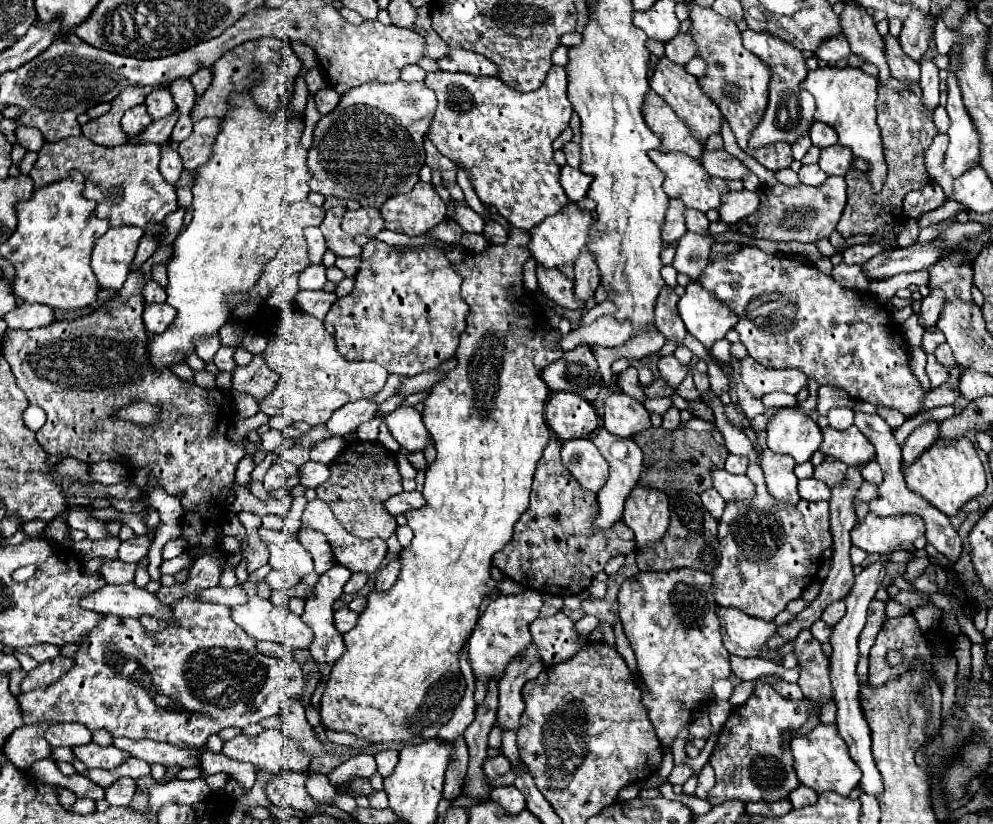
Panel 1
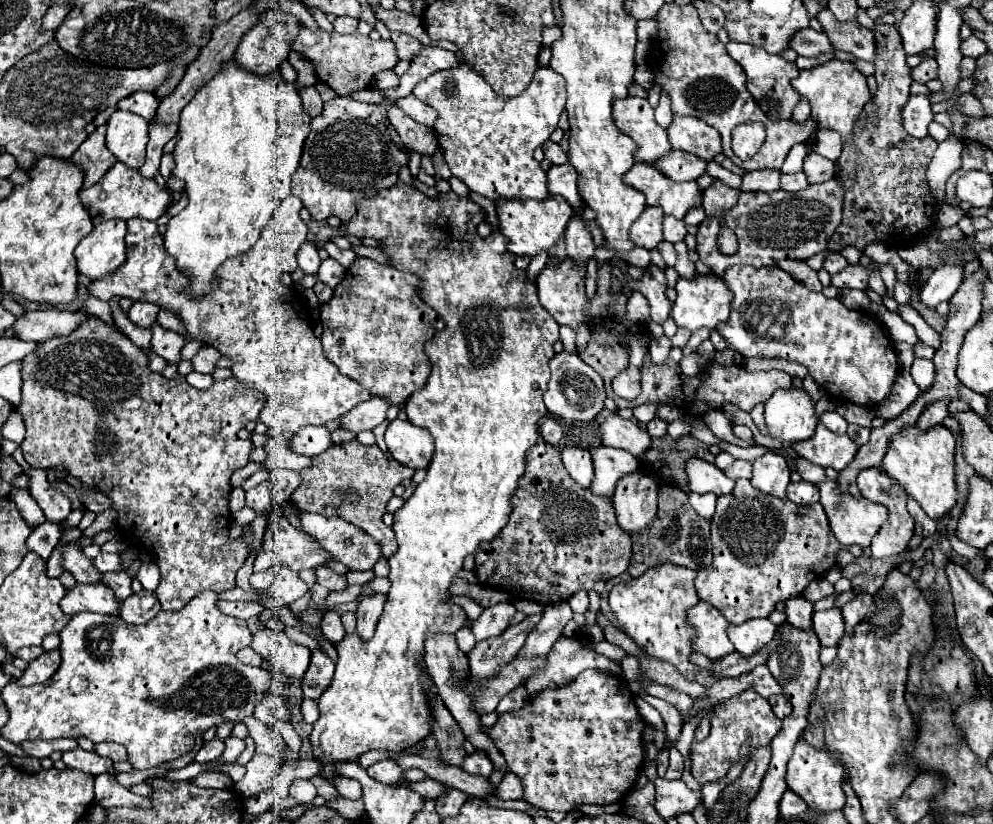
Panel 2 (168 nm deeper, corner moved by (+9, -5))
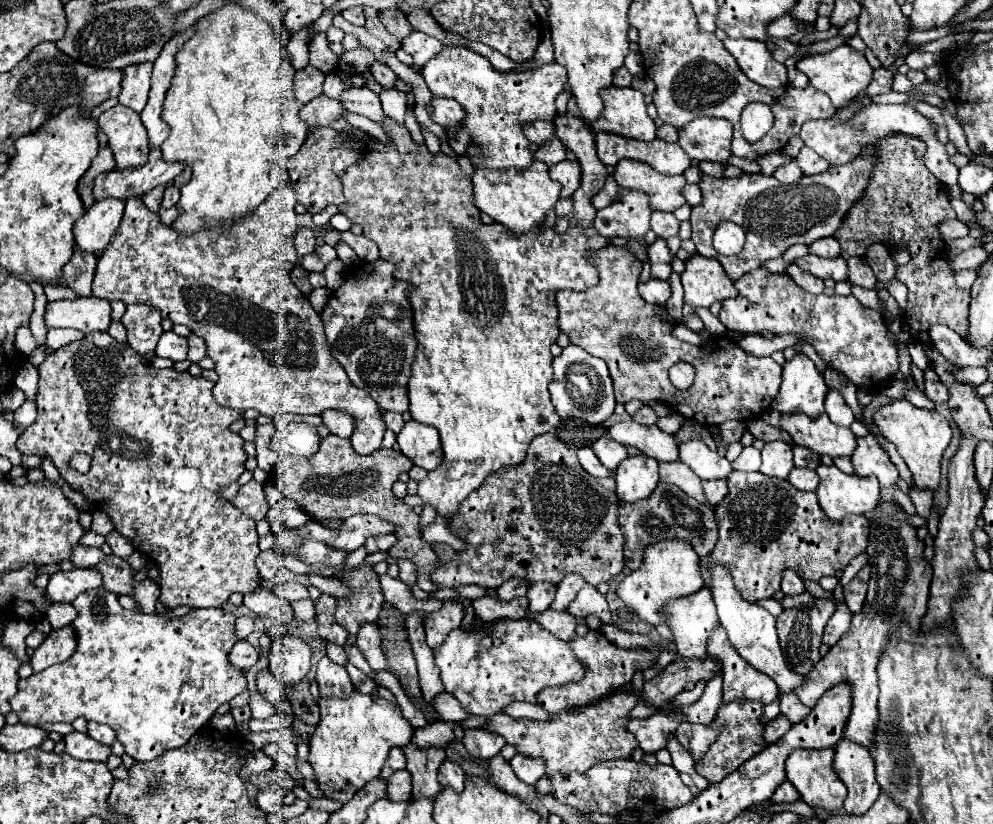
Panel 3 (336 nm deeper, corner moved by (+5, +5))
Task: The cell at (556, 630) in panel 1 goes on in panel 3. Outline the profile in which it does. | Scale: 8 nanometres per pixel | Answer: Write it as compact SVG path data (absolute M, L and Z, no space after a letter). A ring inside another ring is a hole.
M589 630L589 634L585 638L577 638L573 642L569 642L573 654L577 656L577 660L585 666L585 678L577 684L565 684L565 686L559 686L559 688L547 688L539 694L539 704L549 712L549 714L557 714L561 710L569 710L569 708L581 708L589 702L595 702L599 700L601 696L607 696L611 690L631 682L633 674L635 672L643 672L647 668L651 668L657 658L649 652L649 650L643 650L643 652L633 652L633 650L623 650L615 644L611 644L603 632L595 632L595 630Z

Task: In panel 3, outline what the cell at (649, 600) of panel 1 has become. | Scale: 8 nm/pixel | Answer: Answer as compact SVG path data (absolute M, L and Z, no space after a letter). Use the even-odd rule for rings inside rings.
M663 540L657 544L651 544L645 548L643 564L641 568L633 570L619 586L617 594L623 598L625 606L633 610L641 620L649 624L663 624L663 616L659 610L663 608L665 602L673 598L683 598L689 594L699 592L705 586L703 576L699 572L699 556L693 550L691 544L685 544L685 540Z

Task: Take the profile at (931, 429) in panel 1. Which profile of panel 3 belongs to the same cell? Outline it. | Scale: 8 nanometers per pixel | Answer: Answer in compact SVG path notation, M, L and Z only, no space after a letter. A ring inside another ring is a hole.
M927 368L925 370L925 396L933 402L947 402L949 398L949 392L947 388L941 384L939 376L933 372L933 368Z

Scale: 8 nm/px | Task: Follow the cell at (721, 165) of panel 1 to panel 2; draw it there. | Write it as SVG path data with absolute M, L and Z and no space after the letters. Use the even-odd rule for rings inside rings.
M673 150L669 156L661 158L655 166L675 182L697 180L707 172L707 164L701 162L701 158L695 158L695 154L685 154L679 150Z

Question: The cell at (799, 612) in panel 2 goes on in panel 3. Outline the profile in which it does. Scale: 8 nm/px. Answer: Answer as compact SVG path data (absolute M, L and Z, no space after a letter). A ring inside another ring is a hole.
M789 568L783 572L781 592L783 592L783 594L801 594L801 592L805 592L803 580L801 580L793 570L789 570Z

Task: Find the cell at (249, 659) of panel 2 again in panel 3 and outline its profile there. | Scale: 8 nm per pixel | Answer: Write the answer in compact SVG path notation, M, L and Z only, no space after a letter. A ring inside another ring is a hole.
M239 640L237 644L233 644L233 648L231 648L231 652L229 652L229 660L231 660L231 664L233 664L235 668L249 670L251 666L257 664L259 654L257 654L257 650L255 650L249 642Z

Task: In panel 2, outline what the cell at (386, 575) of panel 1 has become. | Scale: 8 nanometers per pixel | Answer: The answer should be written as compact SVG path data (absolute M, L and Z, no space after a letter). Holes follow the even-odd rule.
M371 592L369 596L363 596L359 600L359 606L357 606L357 632L361 638L371 638L373 636L373 630L375 630L375 624L383 612L383 606L385 606L385 600L387 600L387 594L381 594L381 592Z

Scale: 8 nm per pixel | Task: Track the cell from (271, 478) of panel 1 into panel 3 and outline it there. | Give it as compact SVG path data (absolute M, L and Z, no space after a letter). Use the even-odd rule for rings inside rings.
M251 480L239 488L237 496L233 498L233 506L253 520L263 520L269 510L263 486L257 484L255 480Z

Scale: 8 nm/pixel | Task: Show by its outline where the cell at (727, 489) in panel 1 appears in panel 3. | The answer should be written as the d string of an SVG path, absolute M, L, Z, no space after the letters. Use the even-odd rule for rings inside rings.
M687 440L679 444L681 462L687 464L699 478L727 478L731 474L731 464L727 458L721 458L717 452L709 450L701 440Z

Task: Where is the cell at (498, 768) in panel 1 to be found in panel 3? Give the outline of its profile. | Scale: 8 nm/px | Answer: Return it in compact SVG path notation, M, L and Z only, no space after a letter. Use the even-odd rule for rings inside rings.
M465 730L463 736L463 744L469 750L471 756L477 758L493 758L495 754L501 752L501 748L507 744L505 738L501 738L495 732L487 732L487 730Z

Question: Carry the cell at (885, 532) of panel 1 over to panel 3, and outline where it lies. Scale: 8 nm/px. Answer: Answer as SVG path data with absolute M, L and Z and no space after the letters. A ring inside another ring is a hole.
M817 466L821 478L817 486L819 506L831 520L841 520L847 514L865 514L877 506L879 482L875 476L861 478L845 474L837 466Z

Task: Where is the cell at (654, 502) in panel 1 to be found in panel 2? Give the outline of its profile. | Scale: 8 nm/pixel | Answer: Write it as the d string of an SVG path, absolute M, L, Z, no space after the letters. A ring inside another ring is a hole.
M633 472L623 476L613 494L617 522L627 534L649 528L657 518L657 490L659 486L647 474Z

